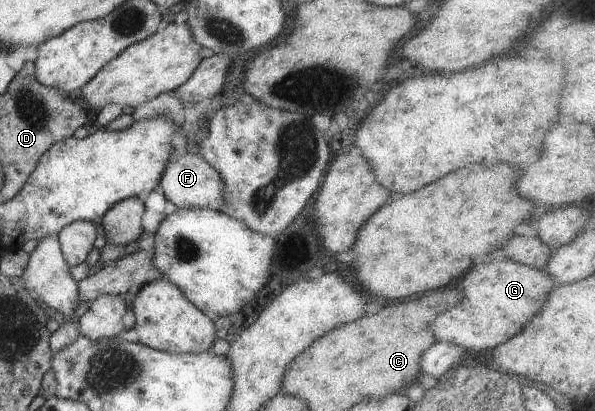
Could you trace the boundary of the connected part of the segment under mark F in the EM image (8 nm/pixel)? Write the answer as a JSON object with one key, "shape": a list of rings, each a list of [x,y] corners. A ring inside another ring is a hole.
{"shape":[[[173,150],[158,185],[163,189],[164,197],[172,209],[197,207],[217,210],[224,205],[224,182],[220,174],[196,154],[178,154]]]}

